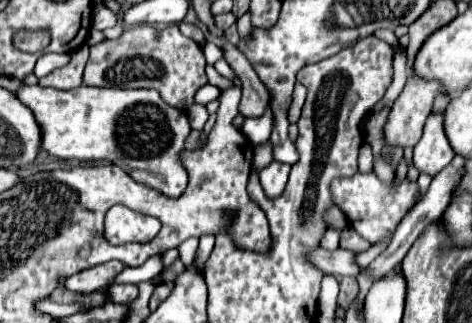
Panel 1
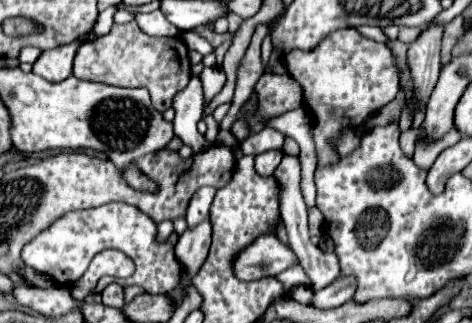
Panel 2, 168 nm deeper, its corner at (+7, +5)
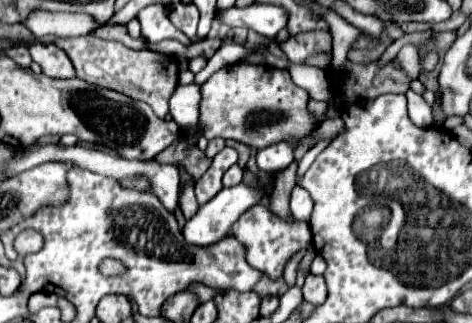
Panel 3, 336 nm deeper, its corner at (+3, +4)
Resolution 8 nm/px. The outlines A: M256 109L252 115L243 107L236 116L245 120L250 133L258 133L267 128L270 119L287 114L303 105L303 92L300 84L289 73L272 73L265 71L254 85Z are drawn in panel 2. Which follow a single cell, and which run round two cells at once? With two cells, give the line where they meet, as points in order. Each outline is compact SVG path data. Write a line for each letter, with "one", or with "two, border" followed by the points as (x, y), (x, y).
A: one

